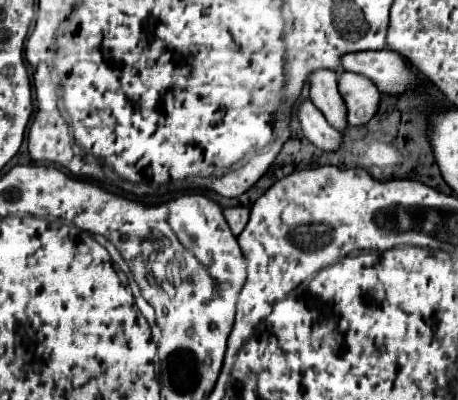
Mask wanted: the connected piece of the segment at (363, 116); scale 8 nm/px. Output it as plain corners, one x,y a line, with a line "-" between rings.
346,71
340,75
338,87
340,87
340,95
348,105
350,125
366,125
378,113
382,95
370,79

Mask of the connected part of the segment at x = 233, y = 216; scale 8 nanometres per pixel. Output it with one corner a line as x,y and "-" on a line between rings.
230,207
230,209
224,209
224,217
226,217
226,221
228,221
228,225
230,225
230,229
232,229
232,233
236,237
244,231
244,227
248,223
248,215
250,215
250,211
246,207

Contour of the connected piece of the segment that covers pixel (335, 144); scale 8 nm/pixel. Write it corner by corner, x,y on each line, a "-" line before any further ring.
302,101
298,105
298,119
304,131
304,137
314,143
318,149
330,153
330,151
338,151
338,147
342,145
342,135
330,127
330,123
326,123
326,117
310,103
310,101

